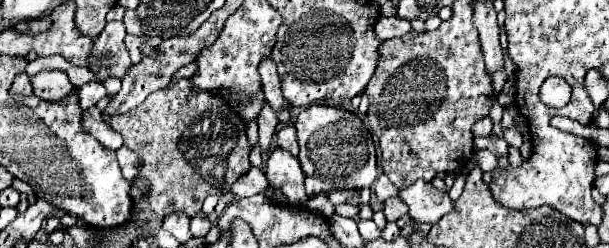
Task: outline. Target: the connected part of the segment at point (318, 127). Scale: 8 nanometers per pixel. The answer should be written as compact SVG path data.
M310 105L300 111L294 125L300 143L298 159L306 173L308 195L330 193L338 189L362 189L374 183L376 153L372 135L354 113L328 105Z

